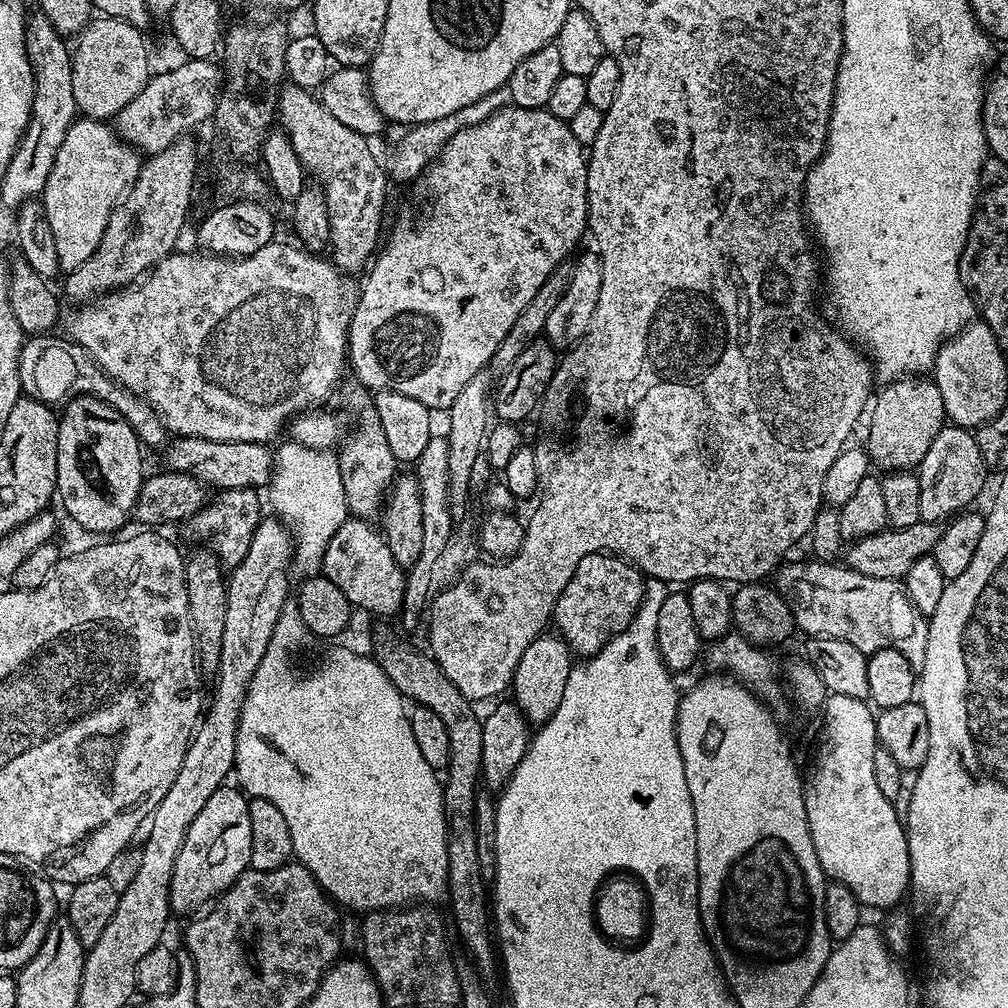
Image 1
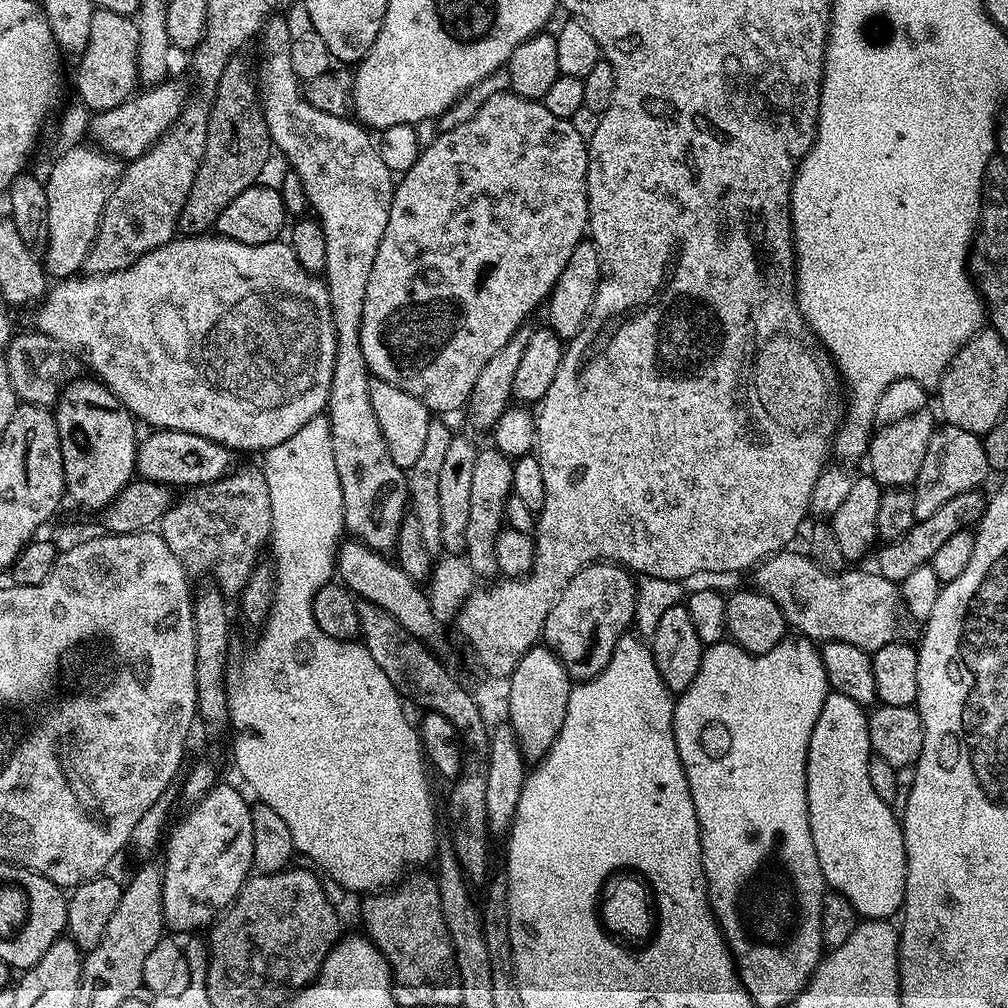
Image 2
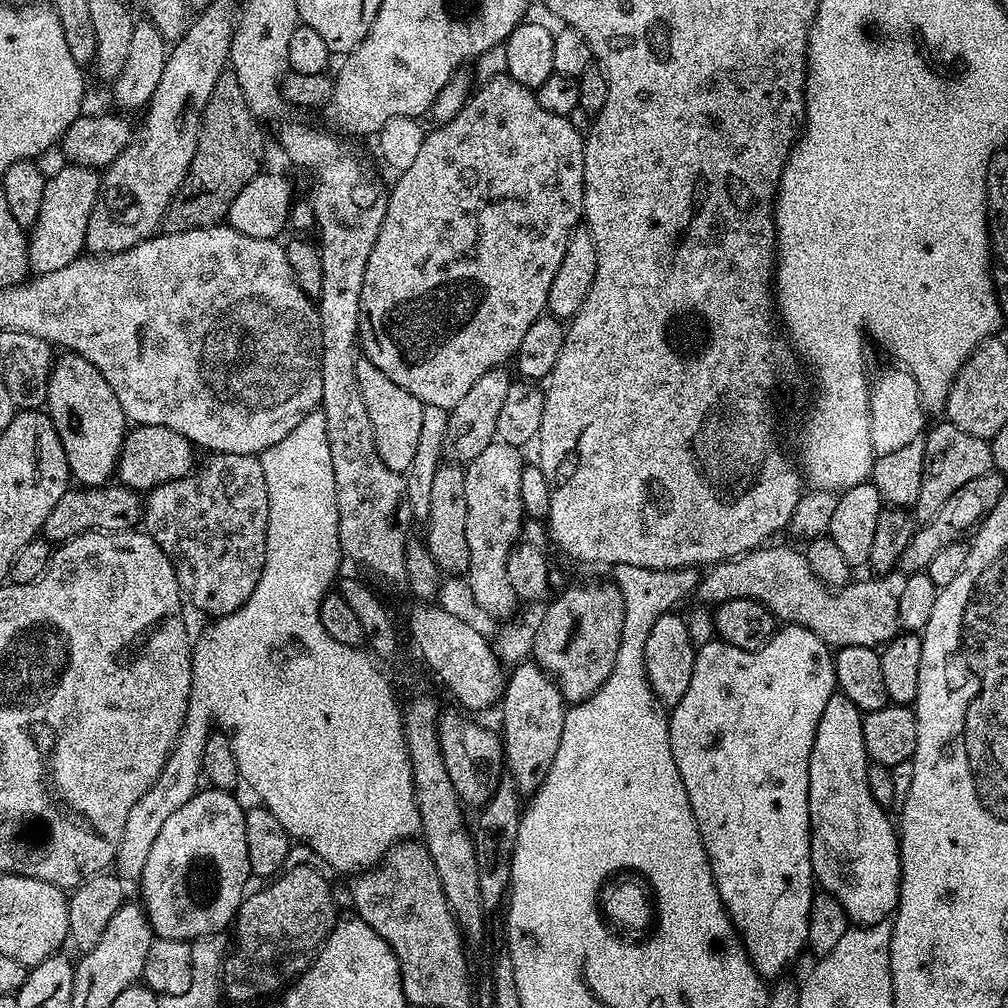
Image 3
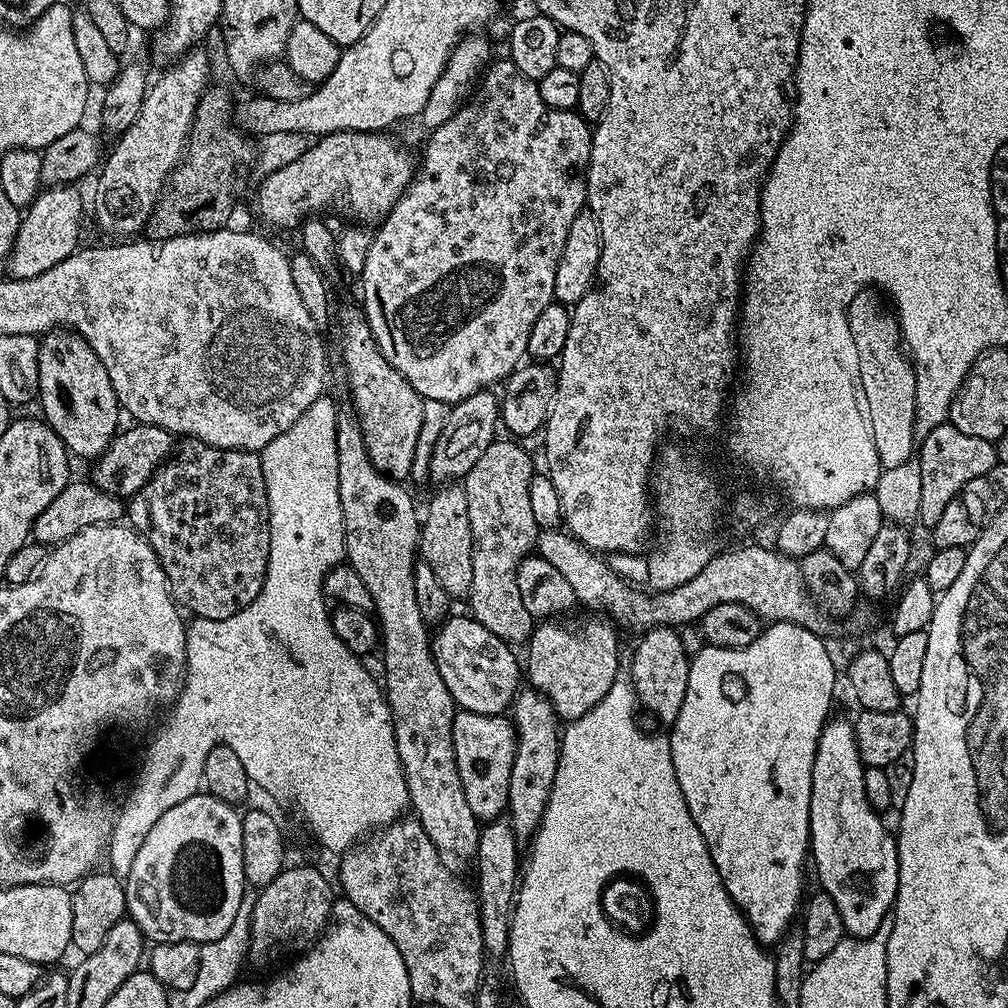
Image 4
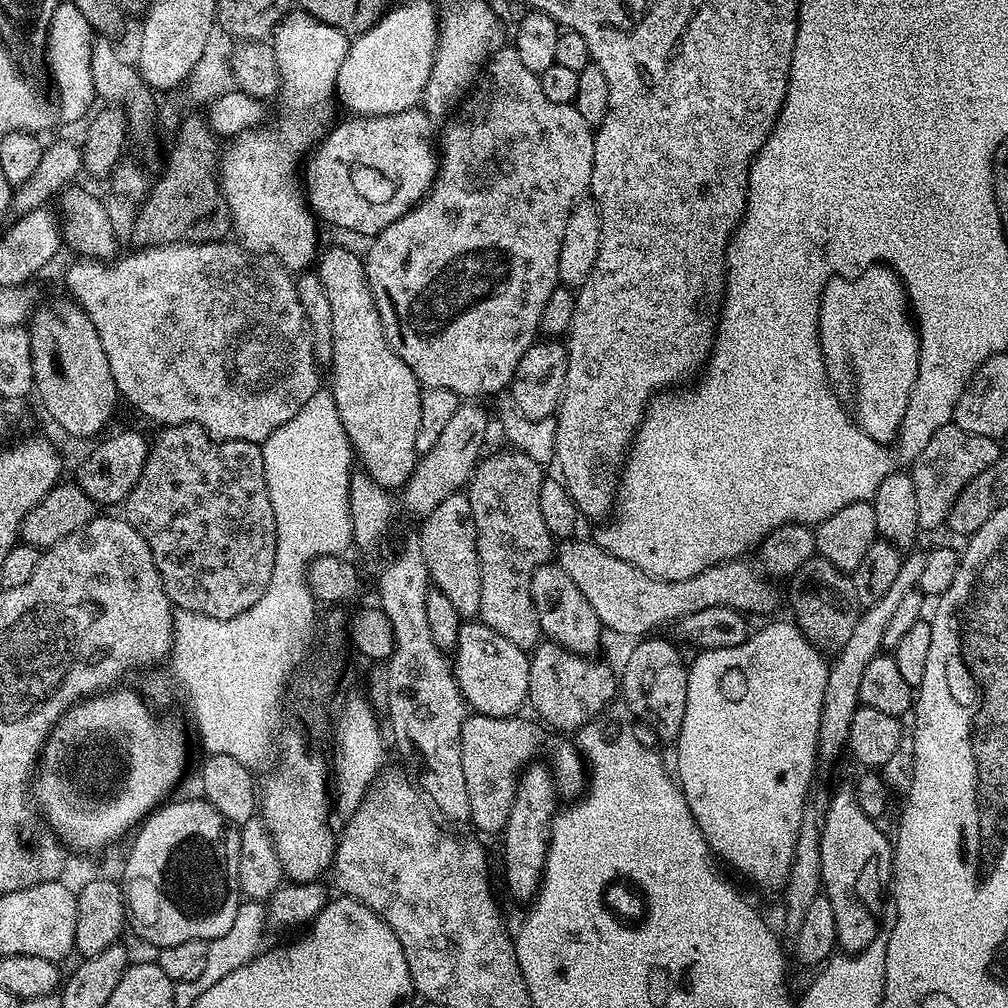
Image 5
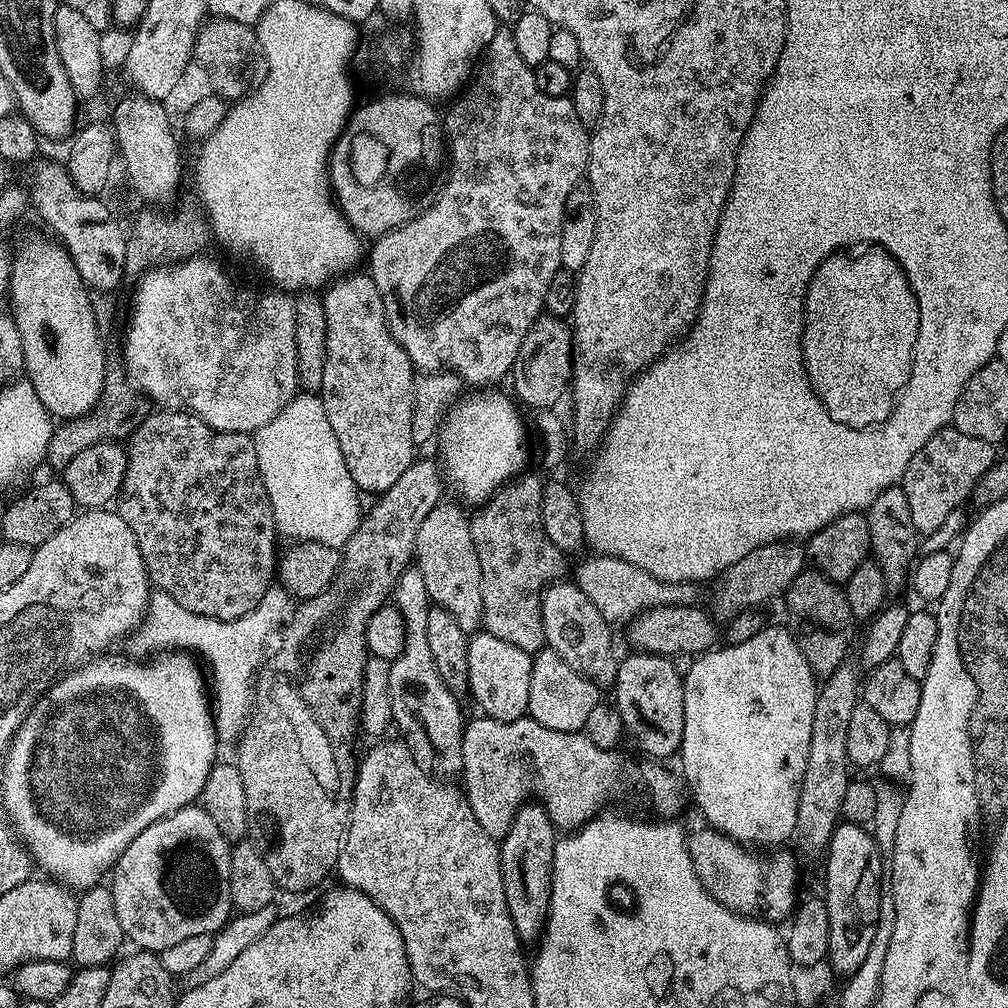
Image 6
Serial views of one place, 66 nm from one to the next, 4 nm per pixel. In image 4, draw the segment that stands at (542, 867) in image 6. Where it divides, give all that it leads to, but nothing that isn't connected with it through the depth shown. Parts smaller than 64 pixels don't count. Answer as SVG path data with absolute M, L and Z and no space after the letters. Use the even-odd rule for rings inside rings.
M531 686L521 687L517 692L515 700L512 701L510 719L516 725L516 753L514 766L510 770L506 812L516 839L528 842L540 829L544 811L550 802L560 761L562 721L557 716L554 706L550 706L548 699Z

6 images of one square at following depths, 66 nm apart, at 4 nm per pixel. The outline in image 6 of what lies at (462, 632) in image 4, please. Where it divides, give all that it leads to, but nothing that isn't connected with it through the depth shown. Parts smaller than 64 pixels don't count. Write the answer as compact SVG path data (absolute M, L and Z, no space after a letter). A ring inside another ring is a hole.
M486 630L473 635L468 642L468 671L470 694L473 695L485 717L494 720L519 720L528 711L530 702L530 674L532 656L502 638L494 638Z

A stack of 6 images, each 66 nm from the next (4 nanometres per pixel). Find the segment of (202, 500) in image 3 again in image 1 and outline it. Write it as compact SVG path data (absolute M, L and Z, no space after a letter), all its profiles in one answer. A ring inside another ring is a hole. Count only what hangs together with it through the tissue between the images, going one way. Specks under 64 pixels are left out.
M225 488L217 491L216 496L207 501L190 519L183 521L184 536L193 540L193 545L209 548L220 559L225 569L231 570L242 562L246 550L250 548L250 538L254 538L254 530L259 526L261 493L255 488Z

